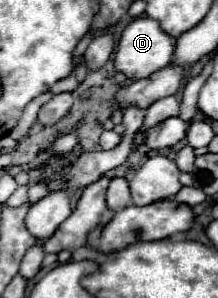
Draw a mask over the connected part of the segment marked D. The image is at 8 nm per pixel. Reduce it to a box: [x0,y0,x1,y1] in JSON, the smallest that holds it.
[114,16,174,80]

